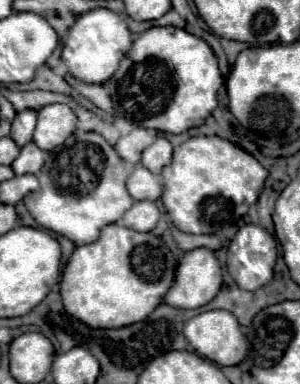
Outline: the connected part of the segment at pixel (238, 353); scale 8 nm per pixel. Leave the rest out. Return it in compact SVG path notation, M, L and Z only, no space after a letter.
M210 310L194 316L184 324L184 336L192 344L192 348L200 354L206 356L208 360L214 360L218 366L238 366L248 350L248 342L240 330L238 318L228 312L228 310Z

